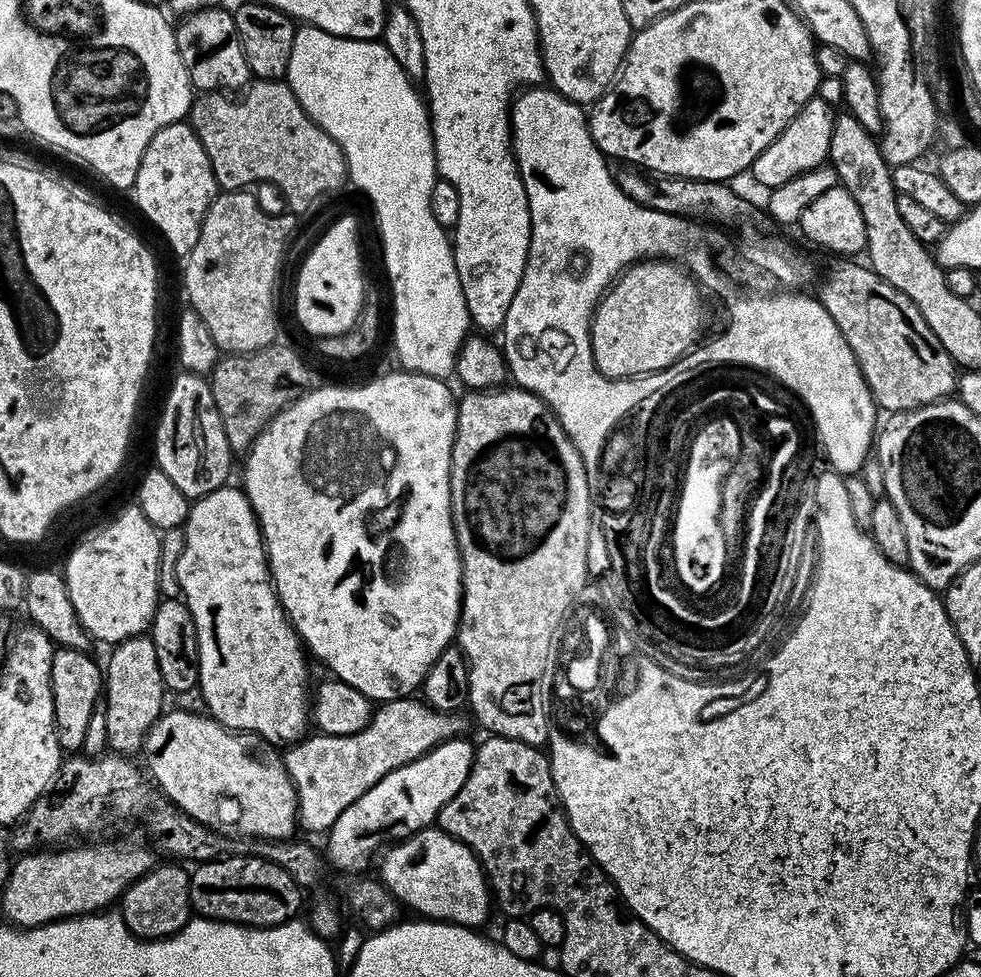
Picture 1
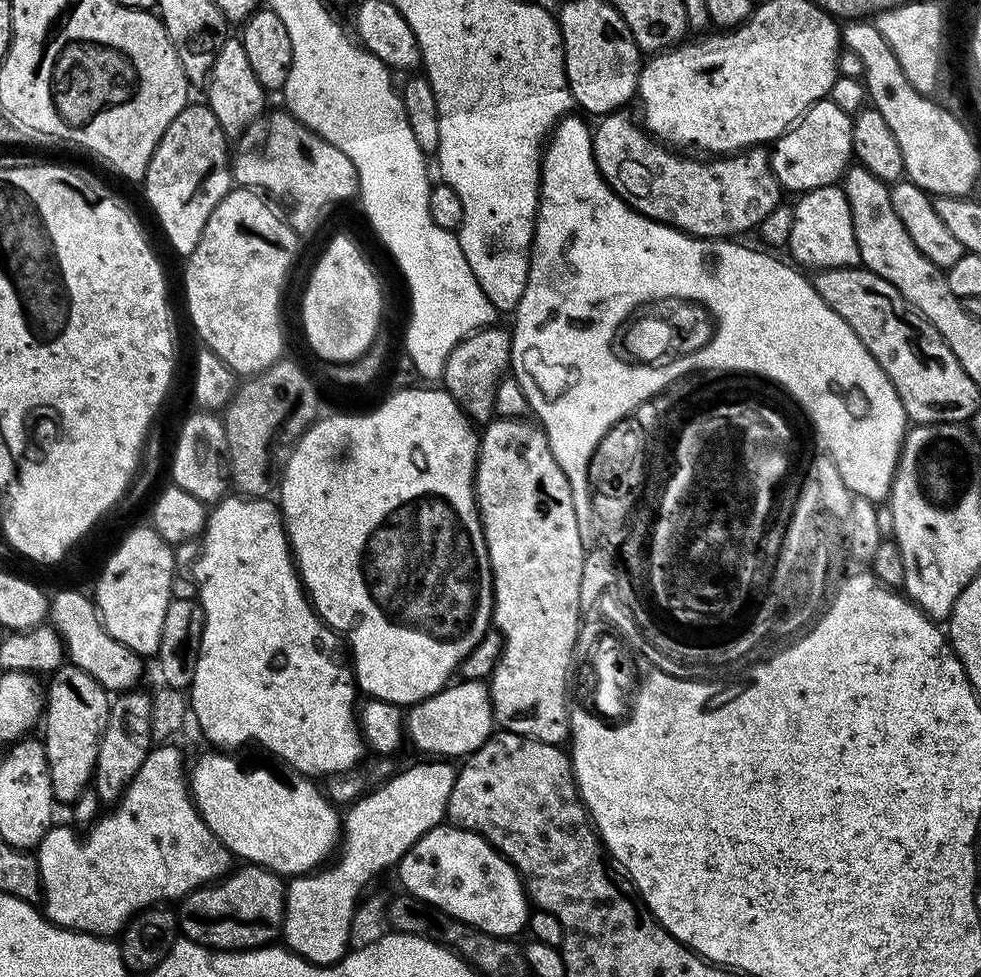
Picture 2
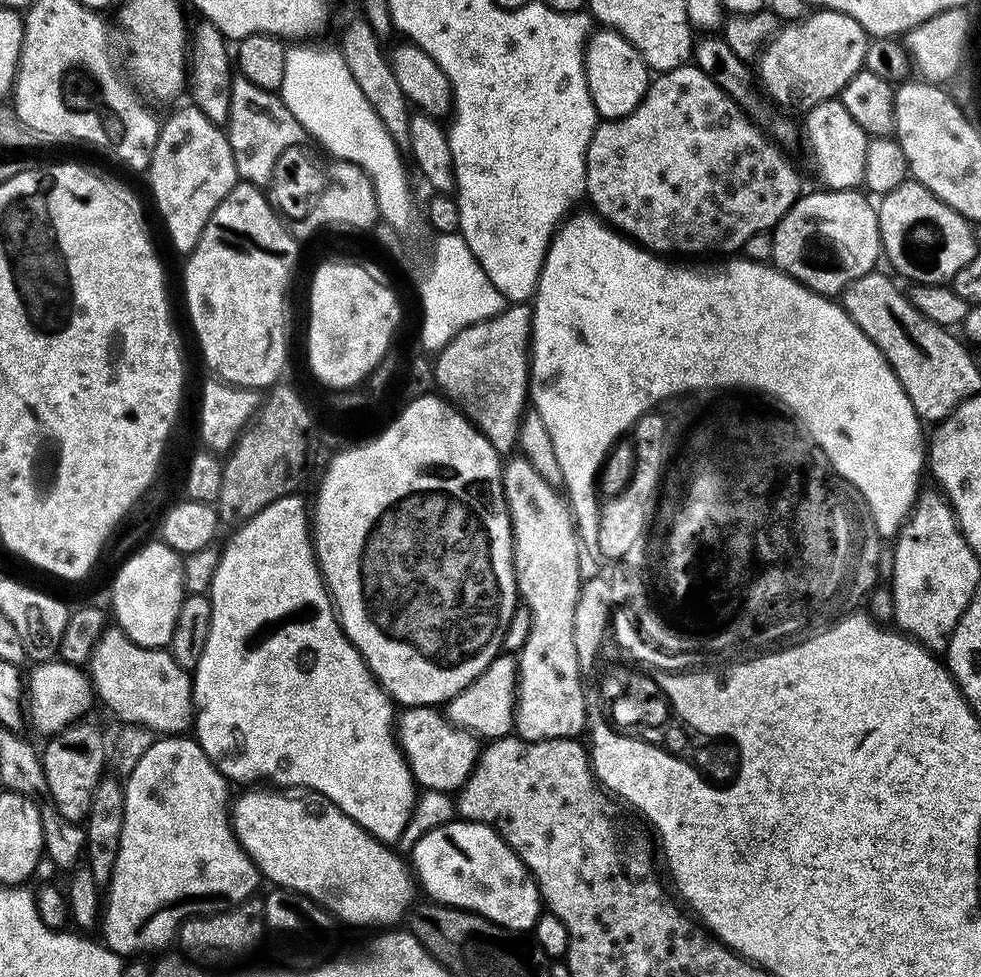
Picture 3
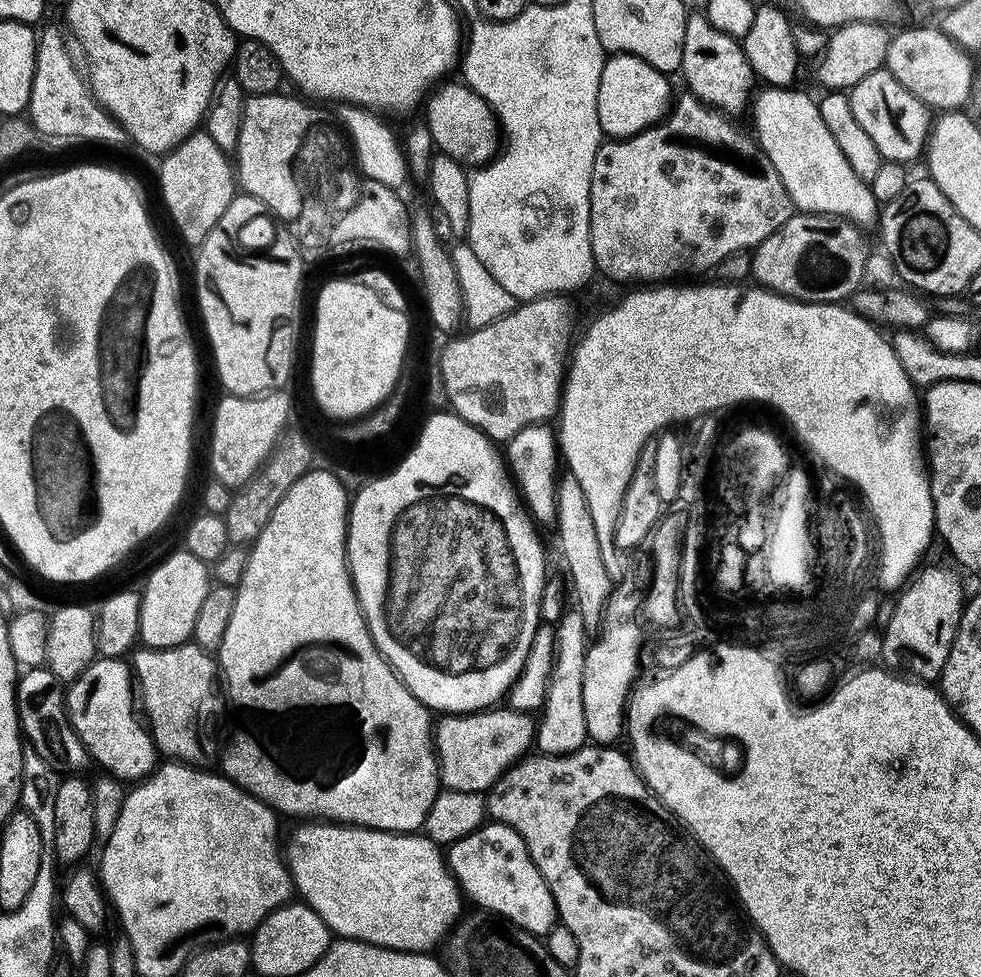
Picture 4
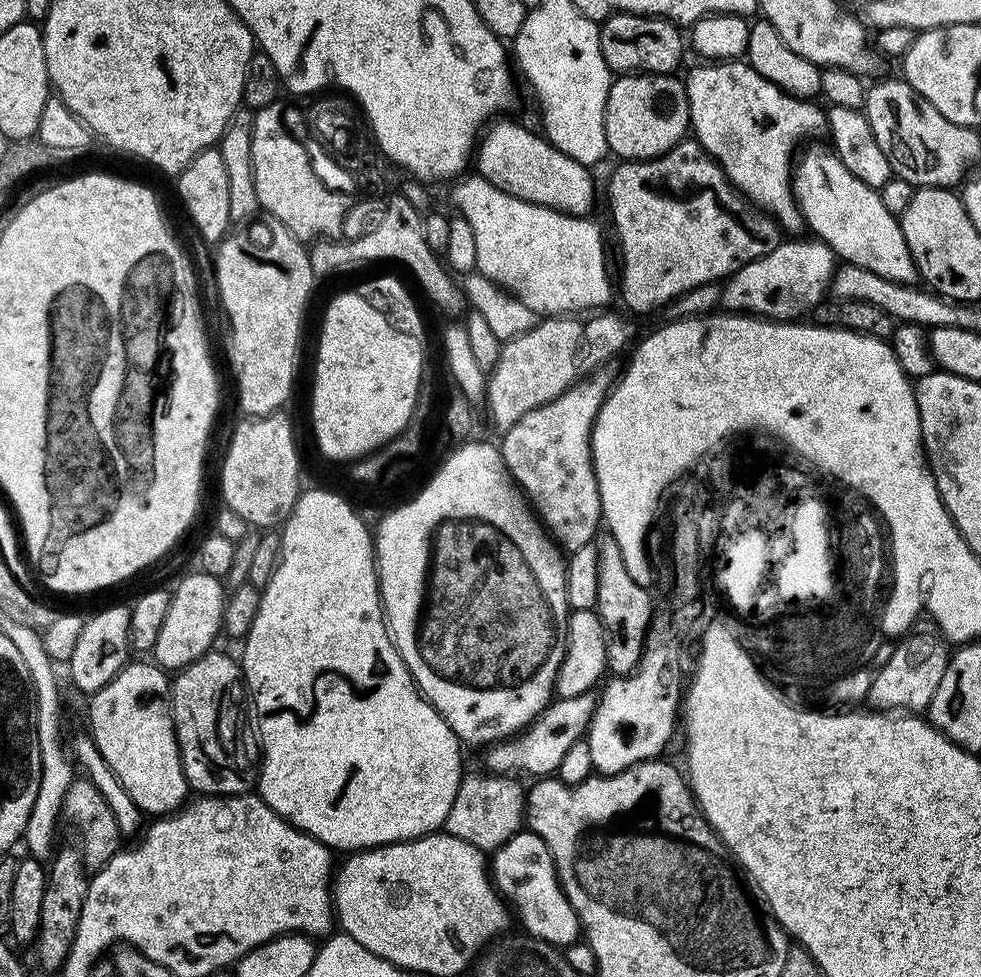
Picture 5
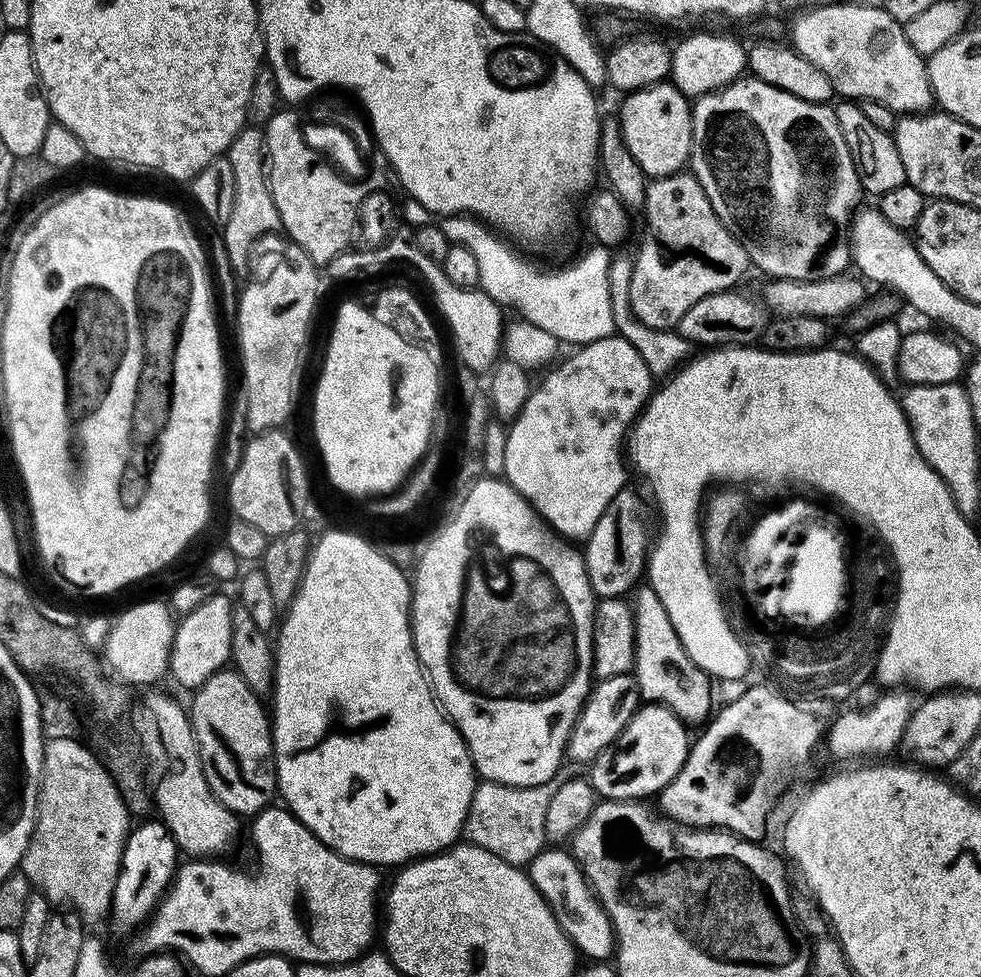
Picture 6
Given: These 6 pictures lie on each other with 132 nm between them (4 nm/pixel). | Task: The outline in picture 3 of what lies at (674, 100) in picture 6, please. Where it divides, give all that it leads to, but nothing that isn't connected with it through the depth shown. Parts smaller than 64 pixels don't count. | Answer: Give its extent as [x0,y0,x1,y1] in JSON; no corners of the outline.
[584,30,650,120]

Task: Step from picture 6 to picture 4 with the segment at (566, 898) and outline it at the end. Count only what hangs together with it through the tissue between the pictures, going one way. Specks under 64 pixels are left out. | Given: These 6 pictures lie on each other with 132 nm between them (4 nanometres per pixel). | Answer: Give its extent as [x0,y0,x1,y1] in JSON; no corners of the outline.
[446,822,558,938]

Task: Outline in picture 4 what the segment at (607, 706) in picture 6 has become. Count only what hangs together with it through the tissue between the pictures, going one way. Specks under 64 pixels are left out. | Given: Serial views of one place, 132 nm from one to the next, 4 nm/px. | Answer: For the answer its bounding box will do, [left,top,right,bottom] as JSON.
[434,706,538,793]

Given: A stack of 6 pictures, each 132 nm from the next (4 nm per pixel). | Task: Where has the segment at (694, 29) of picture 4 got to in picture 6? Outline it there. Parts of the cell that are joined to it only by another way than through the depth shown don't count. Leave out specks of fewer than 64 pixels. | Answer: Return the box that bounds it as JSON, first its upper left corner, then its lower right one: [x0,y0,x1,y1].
[690,74,862,280]

